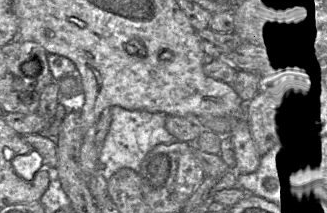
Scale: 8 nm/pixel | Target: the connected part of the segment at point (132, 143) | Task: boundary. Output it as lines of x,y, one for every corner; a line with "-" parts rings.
113,106
110,110
111,125
100,146
98,156
99,171
107,181
121,168
130,168
139,173
146,155
156,145
172,144
178,141
165,127
167,118
165,113
128,110
120,106

